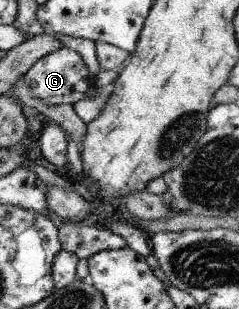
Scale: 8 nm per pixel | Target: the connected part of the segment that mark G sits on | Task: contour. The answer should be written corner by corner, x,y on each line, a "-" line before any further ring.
65,46
39,58
22,75
22,78
25,85
31,89
32,96
49,105
73,105
86,95
91,85
95,85
91,70
85,65
80,54

